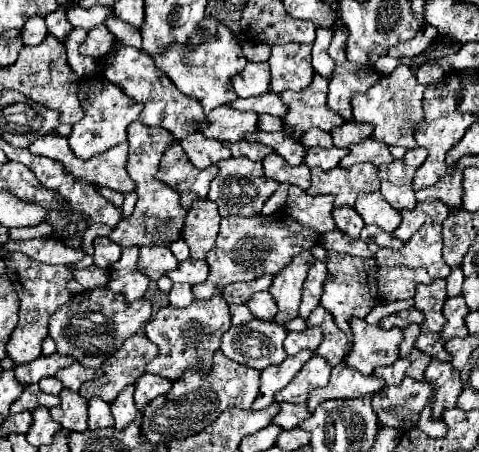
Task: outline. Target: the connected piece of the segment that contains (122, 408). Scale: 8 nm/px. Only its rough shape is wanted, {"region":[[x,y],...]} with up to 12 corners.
{"region":[[135,386],[111,402],[115,428],[123,430],[137,416]]}

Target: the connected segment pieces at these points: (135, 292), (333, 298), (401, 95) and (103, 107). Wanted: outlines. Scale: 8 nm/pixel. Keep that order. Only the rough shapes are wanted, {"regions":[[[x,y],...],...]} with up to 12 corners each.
{"regions":[[[123,248],[109,268],[107,288],[129,302],[149,280],[137,270],[139,248]],[[329,252],[321,306],[351,348],[351,318],[379,302],[373,258]],[[409,66],[351,98],[387,146],[415,148],[423,90]],[[103,76],[79,84],[69,136],[87,160],[127,140],[141,106]]]}

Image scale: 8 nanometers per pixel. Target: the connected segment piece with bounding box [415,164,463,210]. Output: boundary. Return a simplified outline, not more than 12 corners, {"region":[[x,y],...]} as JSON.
{"region":[[455,164],[431,188],[415,192],[417,202],[443,200],[455,210],[463,198],[461,176]]}

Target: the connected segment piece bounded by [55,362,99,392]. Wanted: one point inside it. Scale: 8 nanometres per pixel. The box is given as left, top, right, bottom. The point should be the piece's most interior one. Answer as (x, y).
(72, 377)

